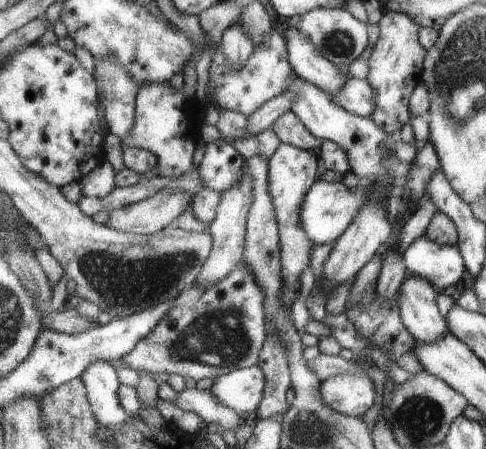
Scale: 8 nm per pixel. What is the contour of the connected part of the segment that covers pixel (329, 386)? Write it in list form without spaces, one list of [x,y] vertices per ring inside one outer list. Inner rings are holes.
[[[362,375],[331,376],[322,382],[322,400],[337,413],[361,417],[375,404],[375,384]]]

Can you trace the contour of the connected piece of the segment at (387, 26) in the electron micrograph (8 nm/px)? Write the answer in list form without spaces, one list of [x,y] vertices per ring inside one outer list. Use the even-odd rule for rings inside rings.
[[[383,12],[379,22],[380,36],[369,58],[370,74],[368,80],[378,96],[378,108],[372,120],[387,134],[398,134],[413,118],[410,101],[415,88],[423,80],[427,50],[420,41],[422,26],[406,13]]]

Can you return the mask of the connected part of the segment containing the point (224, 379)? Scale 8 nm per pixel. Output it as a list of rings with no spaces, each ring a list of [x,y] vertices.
[[[254,365],[215,379],[211,390],[225,405],[246,416],[260,408],[266,385],[266,373]]]

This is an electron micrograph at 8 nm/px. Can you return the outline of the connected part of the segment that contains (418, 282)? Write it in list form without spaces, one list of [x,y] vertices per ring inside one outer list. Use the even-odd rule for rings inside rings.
[[[408,274],[402,292],[402,318],[417,343],[437,343],[450,334],[446,316],[439,312],[436,290],[427,280]]]

